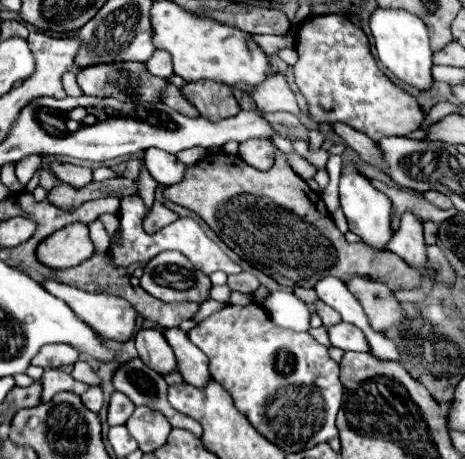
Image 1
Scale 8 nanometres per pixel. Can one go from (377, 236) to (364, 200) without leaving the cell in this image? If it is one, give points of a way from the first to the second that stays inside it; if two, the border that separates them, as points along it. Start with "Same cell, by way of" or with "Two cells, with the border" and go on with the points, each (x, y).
Same cell, by way of (367, 218)

